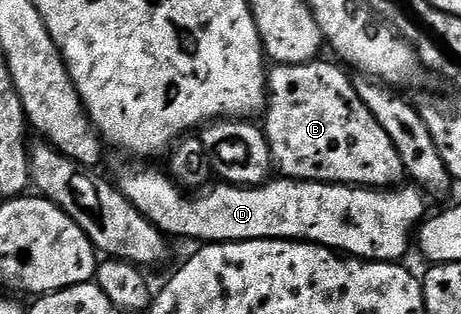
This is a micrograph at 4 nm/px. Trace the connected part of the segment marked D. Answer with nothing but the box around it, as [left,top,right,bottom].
[119,164,428,263]

